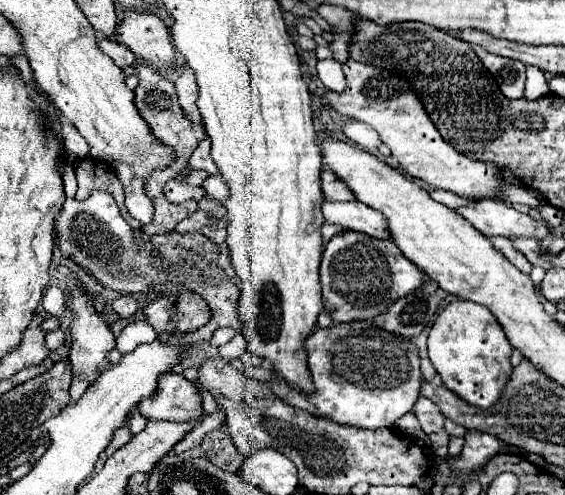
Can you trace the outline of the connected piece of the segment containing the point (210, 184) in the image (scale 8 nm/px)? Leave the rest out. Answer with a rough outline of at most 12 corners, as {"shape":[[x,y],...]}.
{"shape":[[209,175],[203,189],[209,197],[225,201],[229,197],[229,187],[221,175]]}

